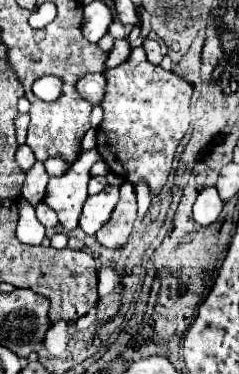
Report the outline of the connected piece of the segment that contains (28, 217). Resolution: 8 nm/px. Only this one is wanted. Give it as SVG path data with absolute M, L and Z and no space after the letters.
M19 199L19 221L17 221L17 239L27 245L39 245L45 237L45 227L37 221L33 205L25 199Z

